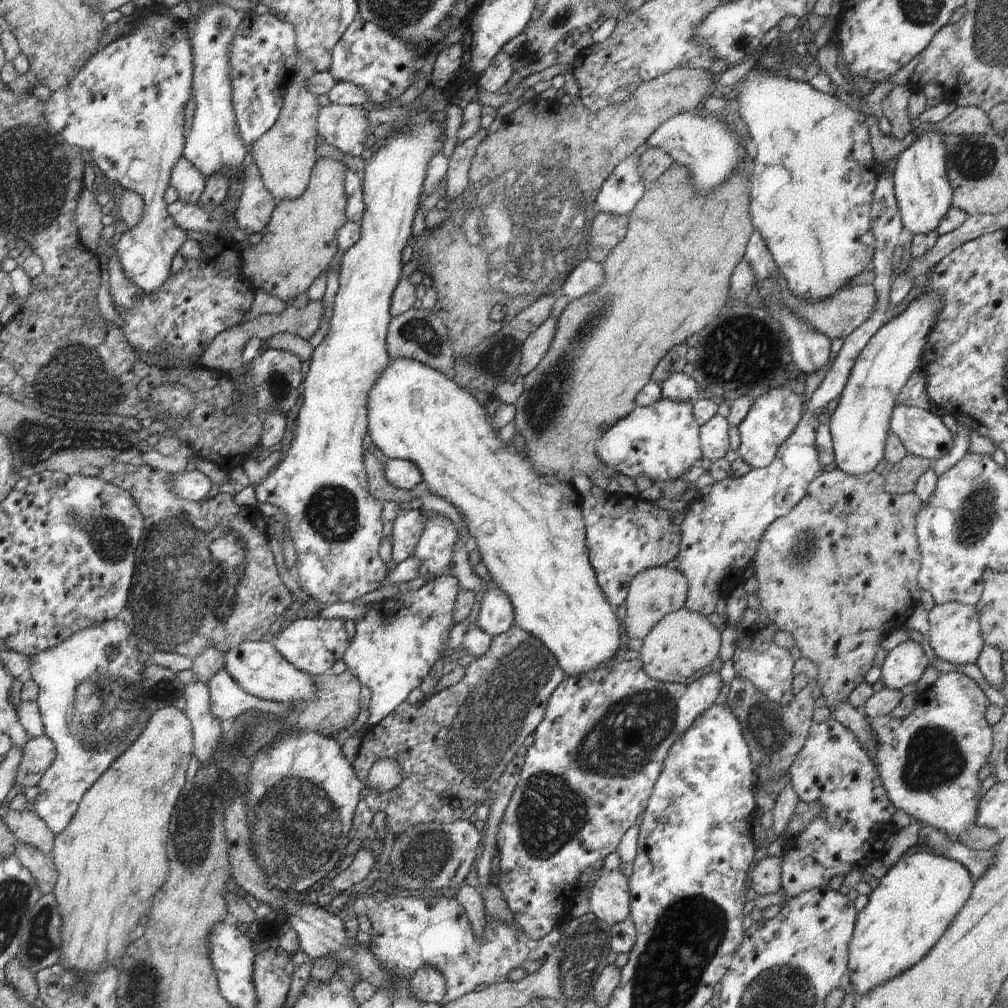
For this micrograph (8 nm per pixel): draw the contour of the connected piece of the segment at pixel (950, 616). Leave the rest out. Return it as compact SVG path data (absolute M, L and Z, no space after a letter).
M958 601L934 605L929 611L929 635L930 646L937 658L952 664L974 664L985 645L977 610Z

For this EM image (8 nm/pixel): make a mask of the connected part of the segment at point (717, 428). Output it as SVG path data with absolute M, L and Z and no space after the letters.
M716 413L706 424L699 427L703 458L714 462L724 458L729 450L729 422Z

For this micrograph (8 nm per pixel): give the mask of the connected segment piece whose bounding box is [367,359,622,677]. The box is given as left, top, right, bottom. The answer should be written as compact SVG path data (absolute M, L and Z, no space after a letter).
M392 359L391 363L381 373L380 378L372 387L368 395L368 430L372 442L390 459L406 459L412 461L420 469L423 482L426 483L431 494L447 500L462 514L469 537L476 540L478 552L481 556L481 564L488 569L492 580L492 586L504 591L510 599L514 611L514 626L533 634L548 650L556 657L567 677L584 674L588 668L595 669L604 660L617 654L620 646L620 634L622 626L618 624L616 612L611 604L605 599L602 589L598 586L596 573L589 561L588 549L586 548L585 524L581 515L581 494L570 482L561 481L557 476L539 475L534 470L534 464L522 458L520 454L512 454L508 442L499 437L499 433L492 426L493 417L485 413L485 406L457 385L450 377L440 371L430 368L428 365L419 363L414 359Z

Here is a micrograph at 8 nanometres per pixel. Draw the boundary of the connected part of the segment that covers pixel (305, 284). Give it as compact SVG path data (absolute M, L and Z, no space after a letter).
M318 157L304 192L295 199L276 202L260 242L241 252L243 273L256 288L290 303L308 290L322 271L328 270L338 250L337 230L347 221L346 171L344 161Z

